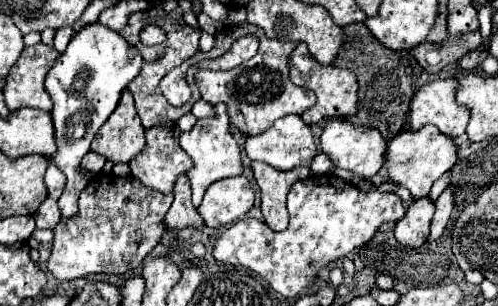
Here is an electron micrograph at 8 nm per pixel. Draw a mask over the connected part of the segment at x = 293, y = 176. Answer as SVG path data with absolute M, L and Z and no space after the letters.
M253 161L253 175L261 189L261 211L265 223L273 231L283 231L289 223L289 213L285 207L285 197L289 187L295 185L299 179L311 175L307 167L297 167L291 171L277 171L271 165L263 165L261 161Z

